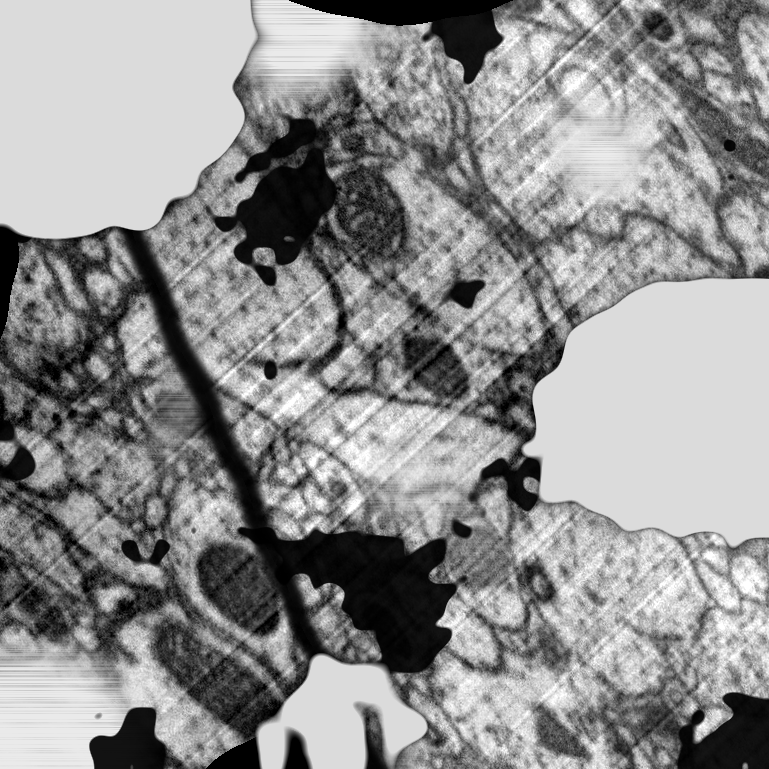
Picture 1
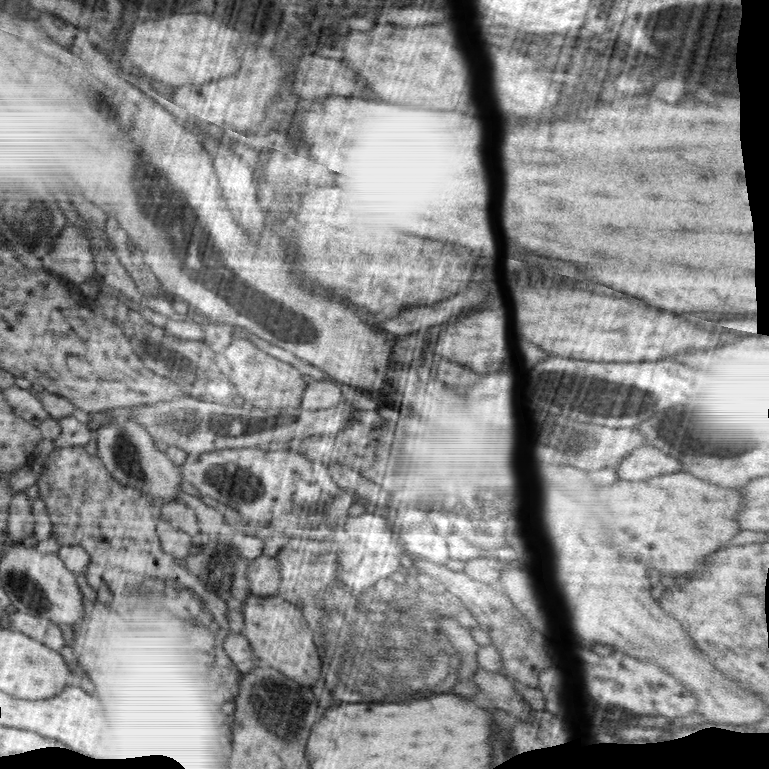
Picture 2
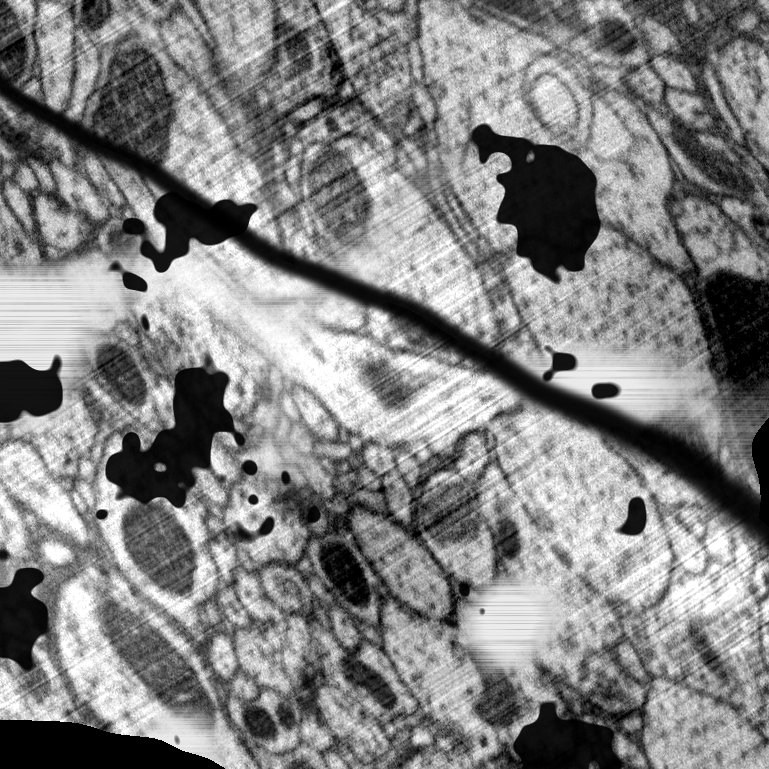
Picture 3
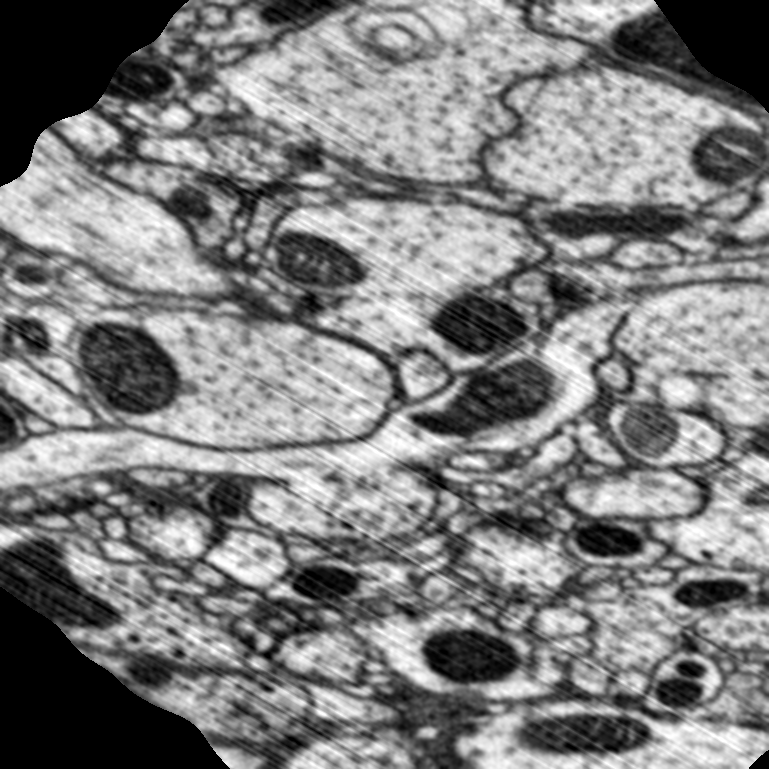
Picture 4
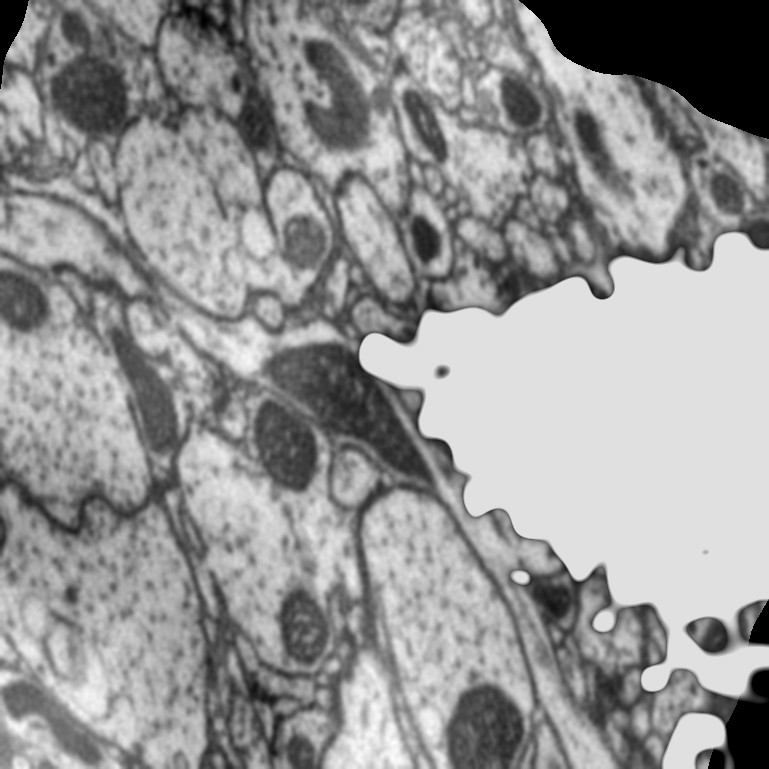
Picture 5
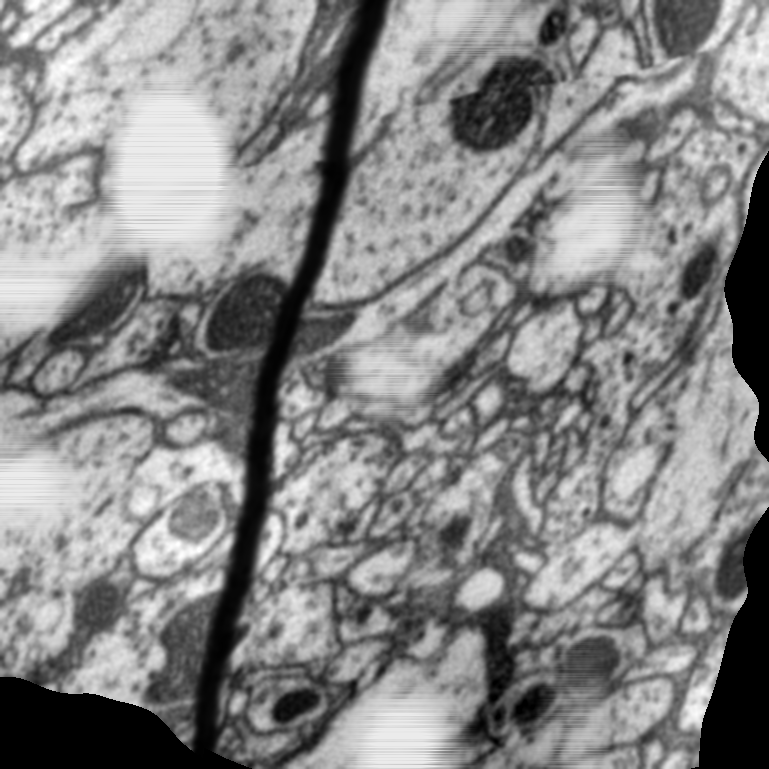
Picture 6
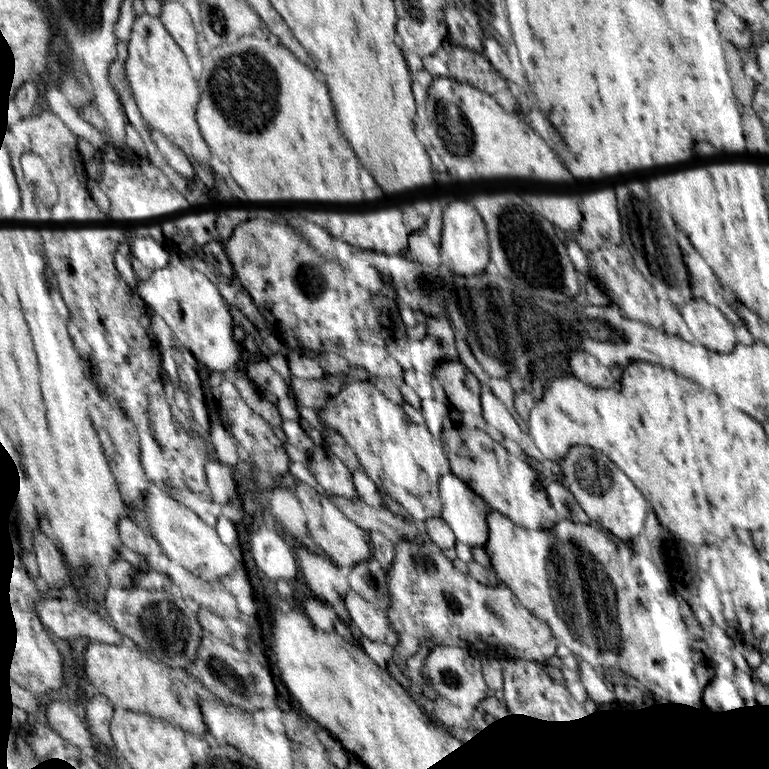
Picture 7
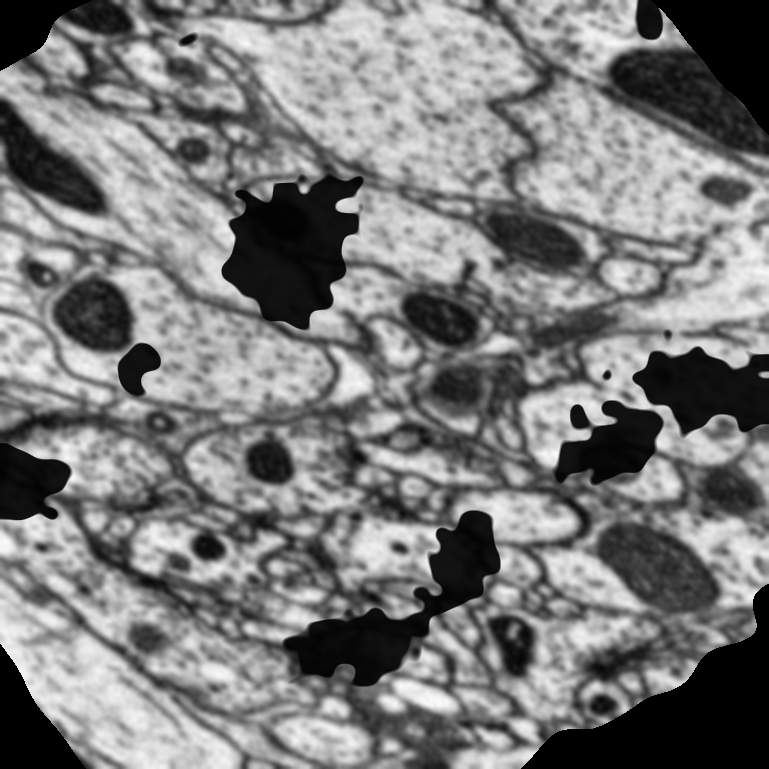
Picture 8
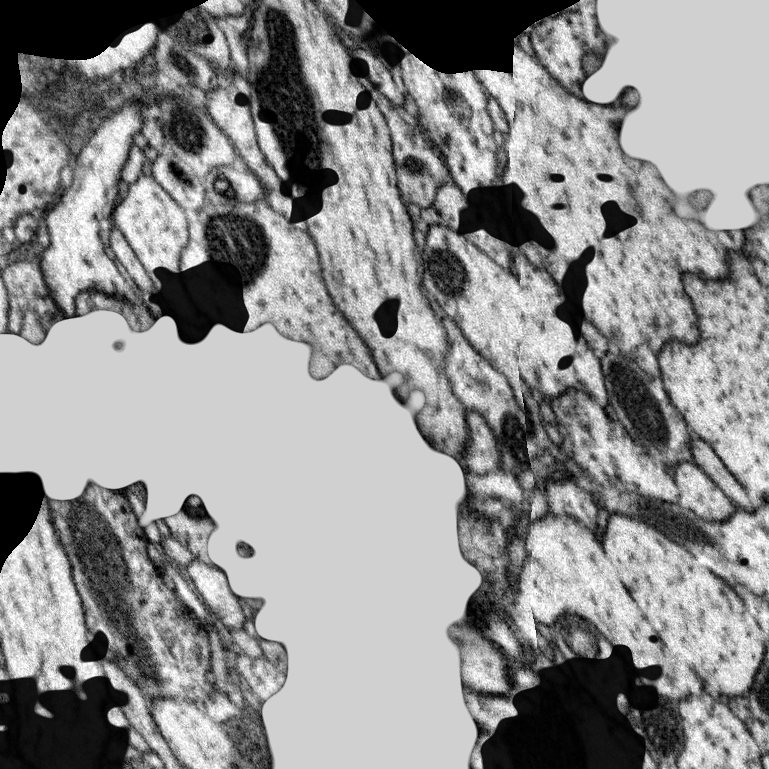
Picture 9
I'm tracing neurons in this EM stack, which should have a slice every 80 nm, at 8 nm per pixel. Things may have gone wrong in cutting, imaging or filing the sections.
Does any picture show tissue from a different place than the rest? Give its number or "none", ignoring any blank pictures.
2

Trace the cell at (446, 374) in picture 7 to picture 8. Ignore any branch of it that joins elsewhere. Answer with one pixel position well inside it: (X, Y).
(449, 466)

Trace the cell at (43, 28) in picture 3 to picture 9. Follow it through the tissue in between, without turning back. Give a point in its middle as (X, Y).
(153, 221)

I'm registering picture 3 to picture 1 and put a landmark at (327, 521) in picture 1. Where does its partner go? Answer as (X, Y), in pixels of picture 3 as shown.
(305, 464)

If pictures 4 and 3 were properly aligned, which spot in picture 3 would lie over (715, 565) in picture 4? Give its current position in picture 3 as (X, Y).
(390, 665)

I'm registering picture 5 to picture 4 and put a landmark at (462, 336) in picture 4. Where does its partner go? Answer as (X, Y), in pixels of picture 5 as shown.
(306, 458)

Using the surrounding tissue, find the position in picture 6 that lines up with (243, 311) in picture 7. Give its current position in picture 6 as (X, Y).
(491, 358)

